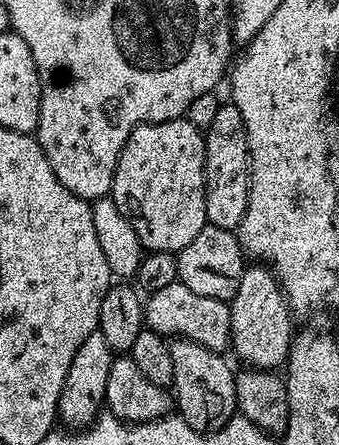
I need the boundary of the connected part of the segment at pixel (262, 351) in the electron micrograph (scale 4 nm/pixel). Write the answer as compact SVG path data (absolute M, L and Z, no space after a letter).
M247 264L244 275L240 279L240 287L236 287L236 295L228 304L232 319L232 327L230 328L232 353L235 353L243 361L241 363L243 366L251 369L281 370L290 356L290 342L296 332L296 326L290 322L292 320L290 307L286 303L286 297L273 273L266 268L265 264Z

